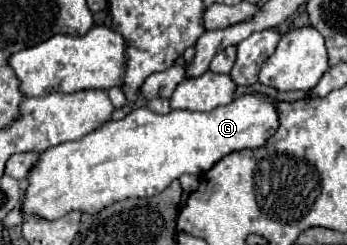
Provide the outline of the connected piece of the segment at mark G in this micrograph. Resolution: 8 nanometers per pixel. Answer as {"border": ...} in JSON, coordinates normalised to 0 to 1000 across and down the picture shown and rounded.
{"border":[[[735,371],[735,380],[689,388],[660,429],[620,437],[602,461],[499,445],[481,469],[458,469],[429,453],[424,437],[383,445],[349,494],[314,494],[228,576],[176,584],[118,624],[112,665],[78,722],[84,763],[61,820],[66,861],[153,902],[210,853],[228,853],[239,869],[280,869],[331,820],[354,820],[372,804],[441,804],[470,771],[481,771],[487,747],[516,731],[527,706],[585,714],[625,657],[637,657],[648,633],[671,616],[758,600],[764,576],[787,559],[793,535],[804,527],[798,420],[804,420],[798,396]]]}

